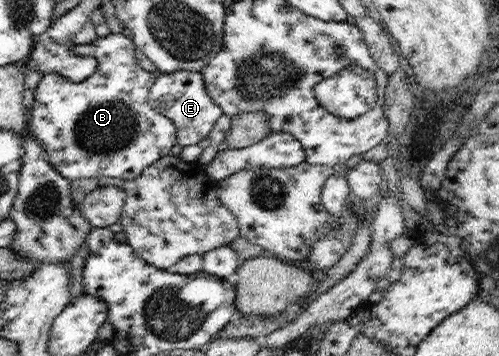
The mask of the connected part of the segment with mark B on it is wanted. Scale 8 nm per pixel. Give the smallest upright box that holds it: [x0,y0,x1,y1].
[26,32,177,182]

